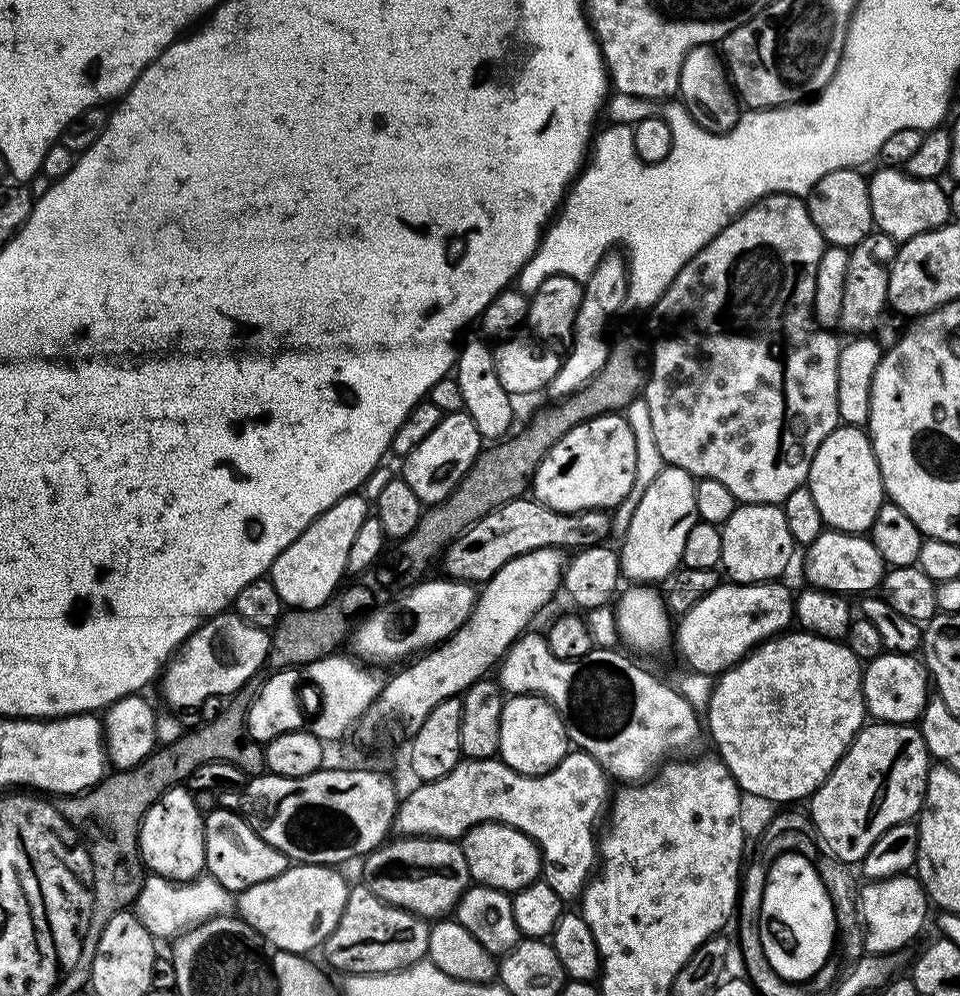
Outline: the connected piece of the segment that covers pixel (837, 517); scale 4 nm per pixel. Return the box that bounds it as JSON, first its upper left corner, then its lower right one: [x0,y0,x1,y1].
[806,426,886,534]

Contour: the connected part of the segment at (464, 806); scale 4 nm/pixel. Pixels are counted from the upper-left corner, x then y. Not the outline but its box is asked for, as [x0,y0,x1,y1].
[394,750,609,902]

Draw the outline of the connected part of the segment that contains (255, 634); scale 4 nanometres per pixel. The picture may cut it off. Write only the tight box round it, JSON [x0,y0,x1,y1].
[158,614,270,710]

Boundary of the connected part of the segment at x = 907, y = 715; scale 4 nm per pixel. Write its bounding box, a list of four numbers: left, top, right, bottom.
[862,650,930,725]

